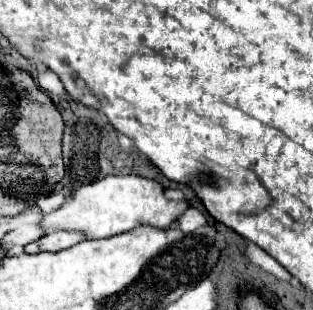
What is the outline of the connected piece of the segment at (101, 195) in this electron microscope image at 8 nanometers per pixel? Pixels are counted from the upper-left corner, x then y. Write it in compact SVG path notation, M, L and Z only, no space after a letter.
M107 175L99 181L89 185L75 187L71 199L63 203L59 209L47 213L41 219L41 227L47 233L53 231L79 231L85 239L105 239L117 233L125 233L135 225L153 225L153 227L167 227L177 221L177 217L189 207L185 199L169 201L163 195L163 187L145 177L137 175Z

